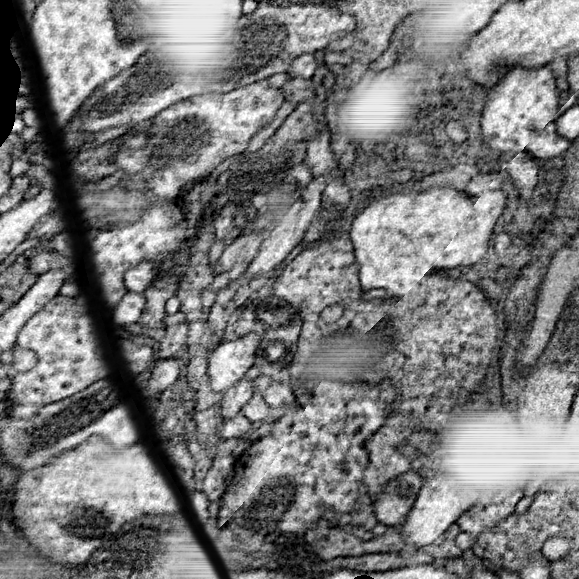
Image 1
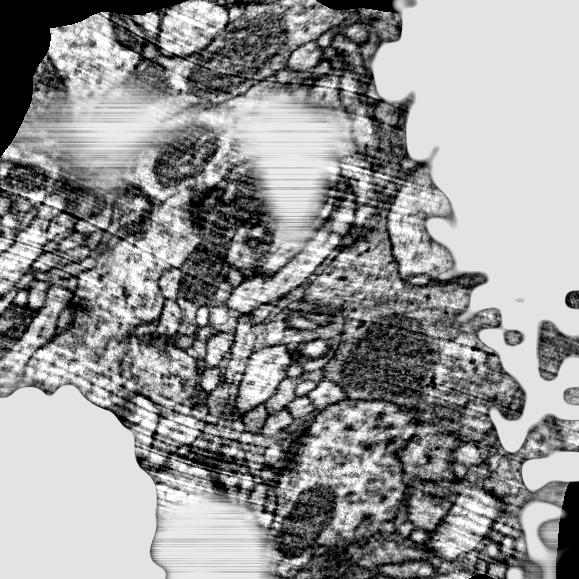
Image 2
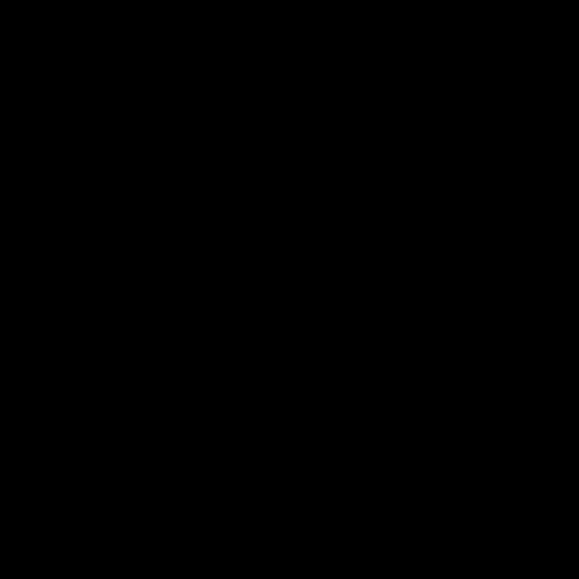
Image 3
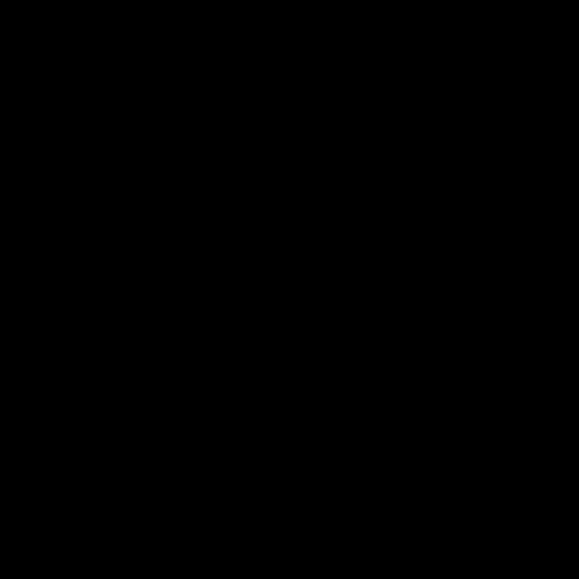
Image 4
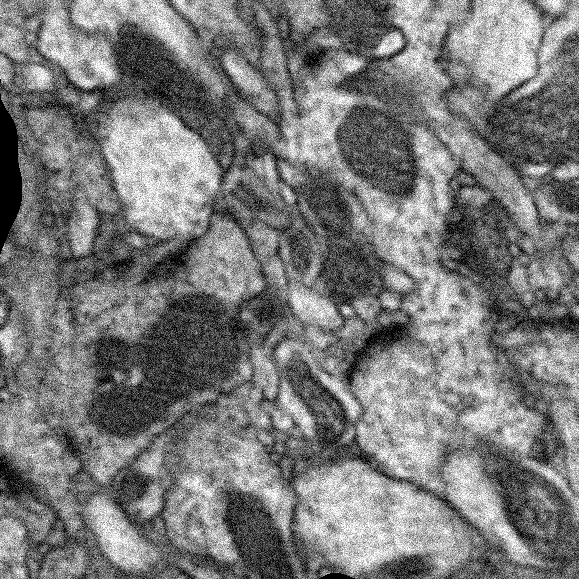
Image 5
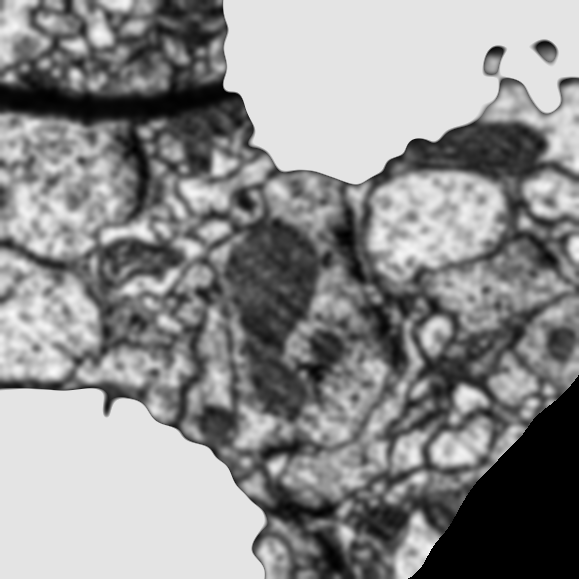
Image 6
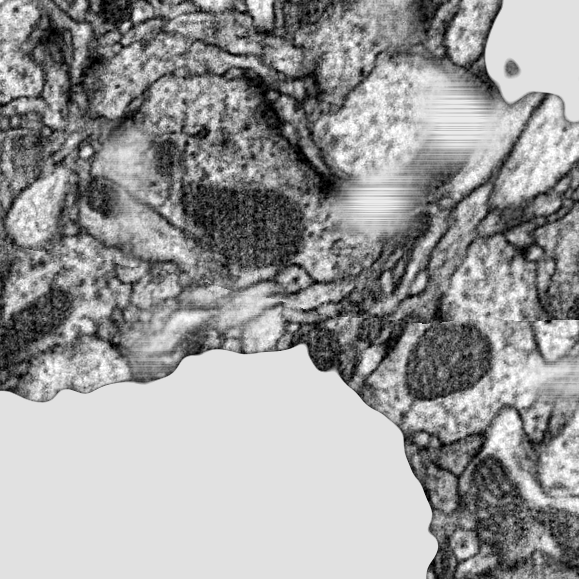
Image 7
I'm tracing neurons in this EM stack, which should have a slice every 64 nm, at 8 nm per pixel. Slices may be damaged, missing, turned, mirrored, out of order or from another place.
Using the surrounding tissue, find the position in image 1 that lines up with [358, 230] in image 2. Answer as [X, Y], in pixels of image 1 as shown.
[321, 230]

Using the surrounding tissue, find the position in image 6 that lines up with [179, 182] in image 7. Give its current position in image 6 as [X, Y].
[270, 364]

